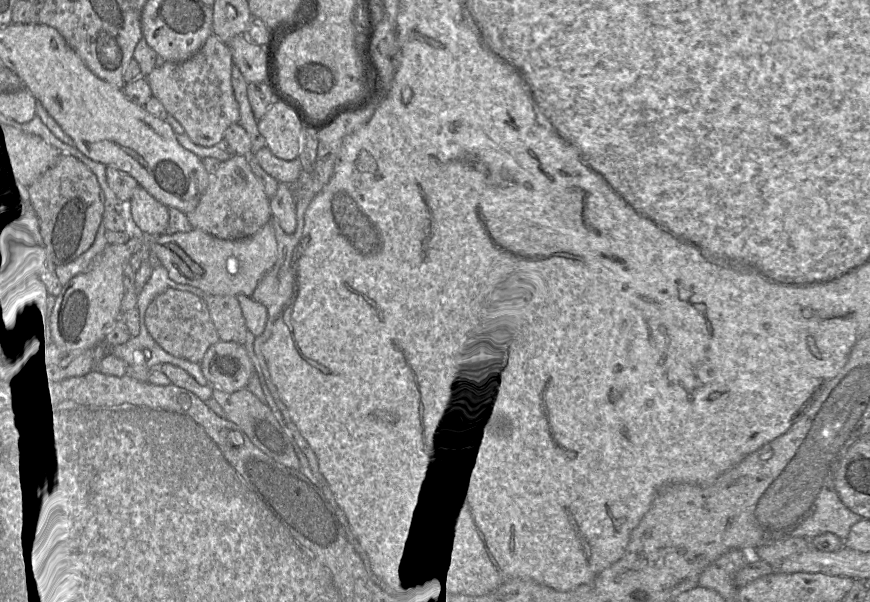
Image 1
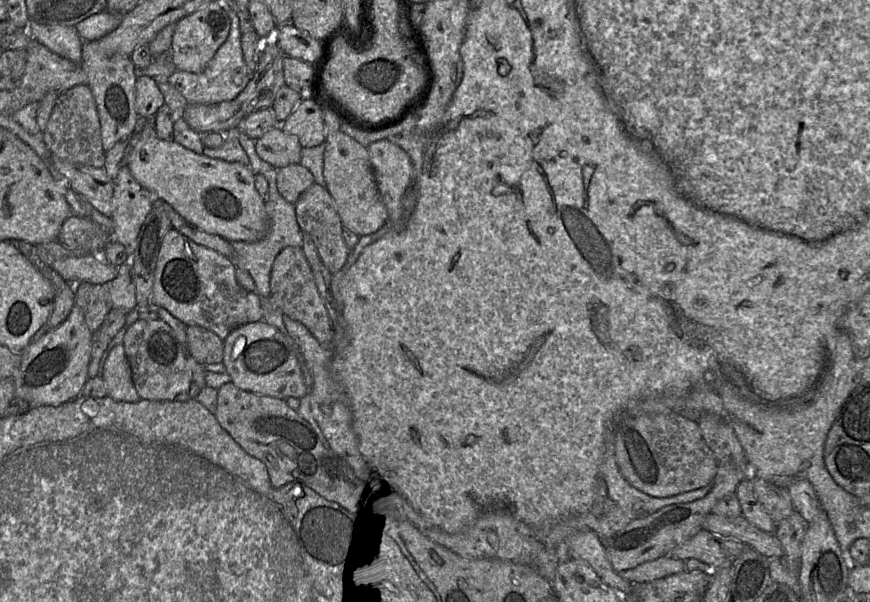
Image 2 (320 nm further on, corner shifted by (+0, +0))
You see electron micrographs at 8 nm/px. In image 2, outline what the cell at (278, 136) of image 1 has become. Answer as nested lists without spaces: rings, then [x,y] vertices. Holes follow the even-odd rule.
[[[302,98],[288,118],[279,123],[279,126],[285,133],[295,136],[302,148],[318,146],[326,139],[322,109],[308,98]]]

